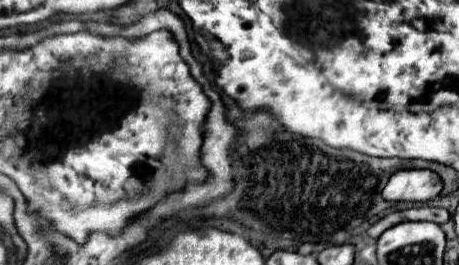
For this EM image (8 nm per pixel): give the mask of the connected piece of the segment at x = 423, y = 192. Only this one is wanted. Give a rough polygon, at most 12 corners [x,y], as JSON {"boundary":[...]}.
{"boundary":[[429,169],[395,173],[385,201],[431,201],[443,189]]}

